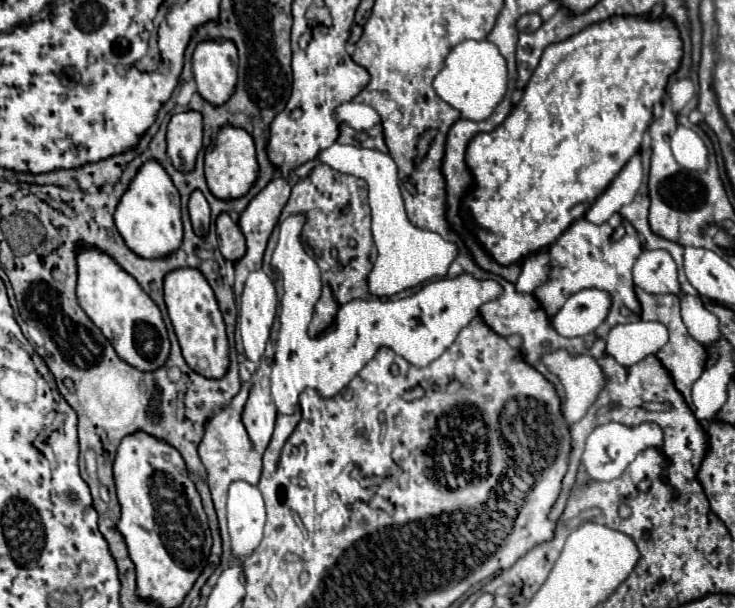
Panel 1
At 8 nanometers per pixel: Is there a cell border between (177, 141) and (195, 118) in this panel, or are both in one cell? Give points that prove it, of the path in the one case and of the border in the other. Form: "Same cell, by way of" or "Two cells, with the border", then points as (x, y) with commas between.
Same cell, by way of (181, 131)

